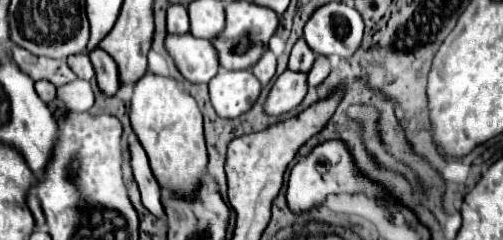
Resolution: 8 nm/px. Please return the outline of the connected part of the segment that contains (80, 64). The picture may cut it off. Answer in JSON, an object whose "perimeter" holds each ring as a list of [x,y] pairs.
{"perimeter":[[[74,54],[74,56],[70,56],[70,58],[66,58],[66,62],[68,62],[68,66],[72,68],[72,72],[78,76],[78,78],[82,78],[82,80],[90,80],[92,76],[94,76],[94,68],[92,68],[92,62],[90,62],[90,58],[88,58],[88,54]]]}

